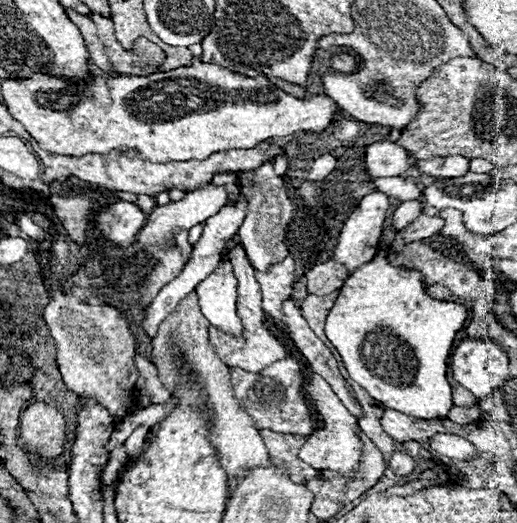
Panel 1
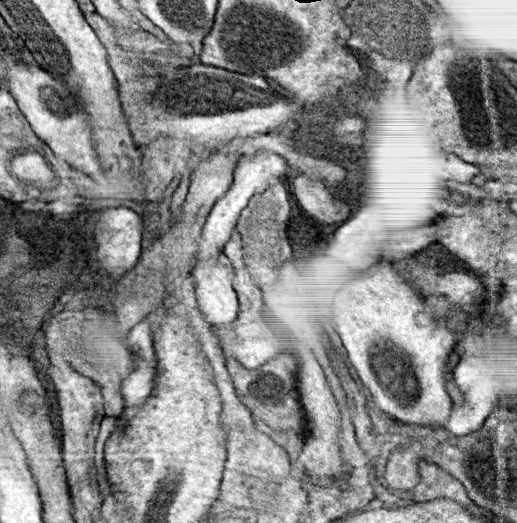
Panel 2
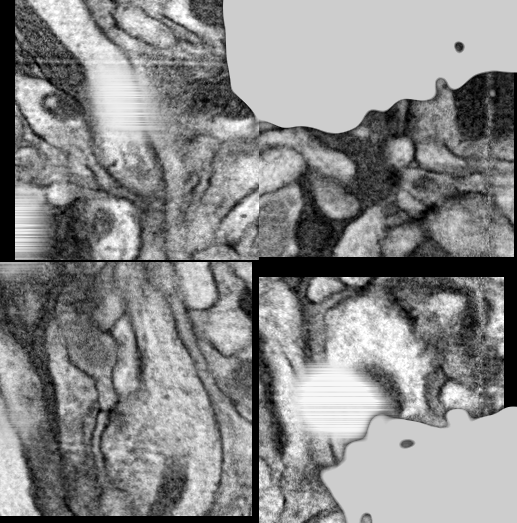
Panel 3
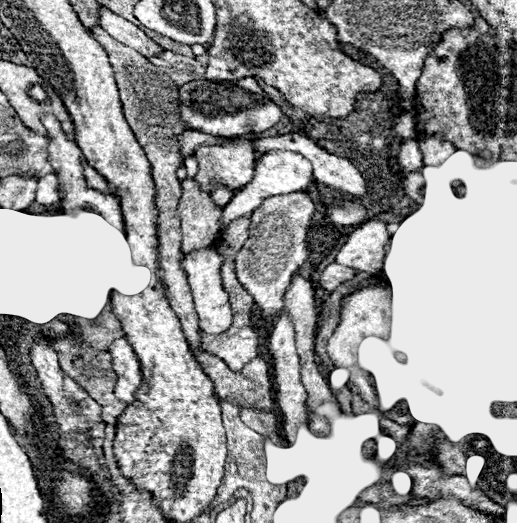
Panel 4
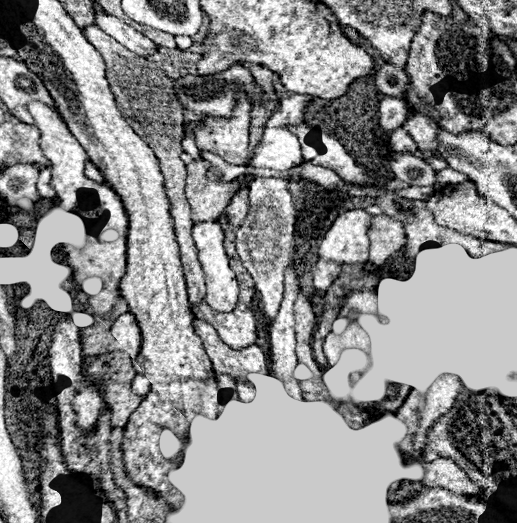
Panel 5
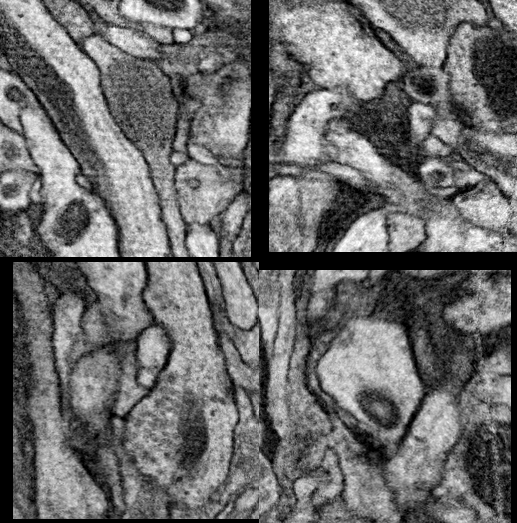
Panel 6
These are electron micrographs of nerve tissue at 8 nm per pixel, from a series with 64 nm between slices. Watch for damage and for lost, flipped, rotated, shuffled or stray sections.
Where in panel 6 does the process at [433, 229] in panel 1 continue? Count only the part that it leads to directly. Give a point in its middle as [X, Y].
[407, 233]

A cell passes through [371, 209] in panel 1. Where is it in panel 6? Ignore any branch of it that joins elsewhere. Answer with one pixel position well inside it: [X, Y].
[365, 236]

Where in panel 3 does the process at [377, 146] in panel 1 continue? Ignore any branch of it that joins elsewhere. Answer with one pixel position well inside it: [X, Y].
[400, 152]

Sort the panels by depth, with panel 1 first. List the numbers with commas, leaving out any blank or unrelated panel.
1, 2, 3, 4, 5, 6

